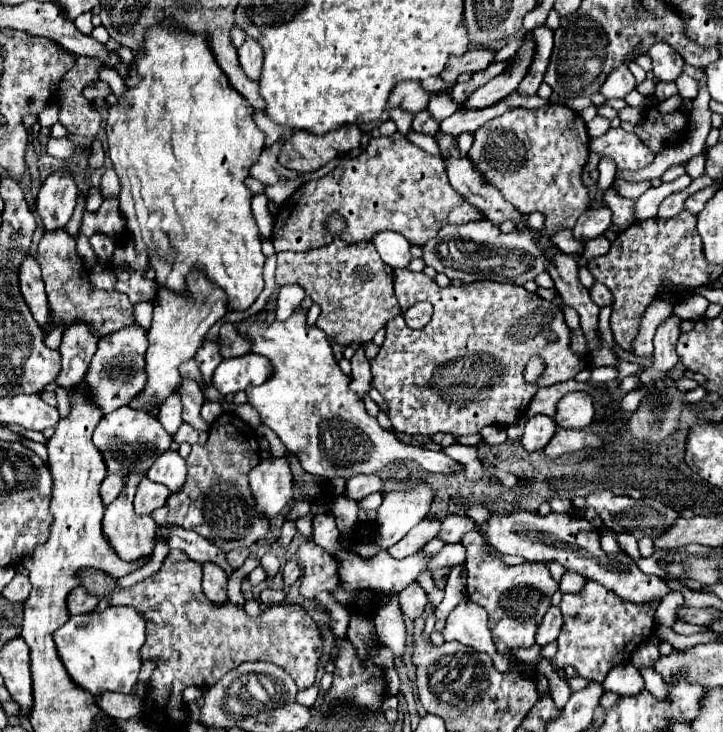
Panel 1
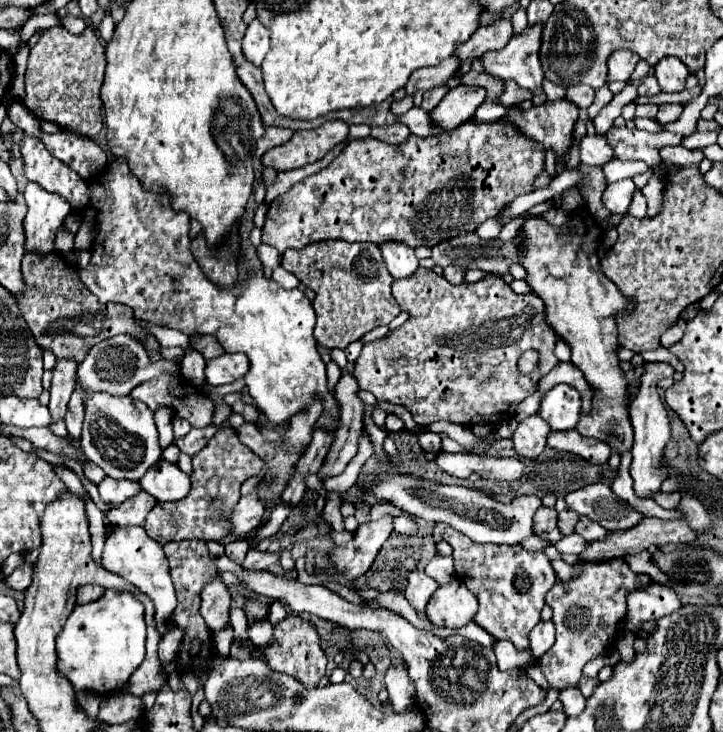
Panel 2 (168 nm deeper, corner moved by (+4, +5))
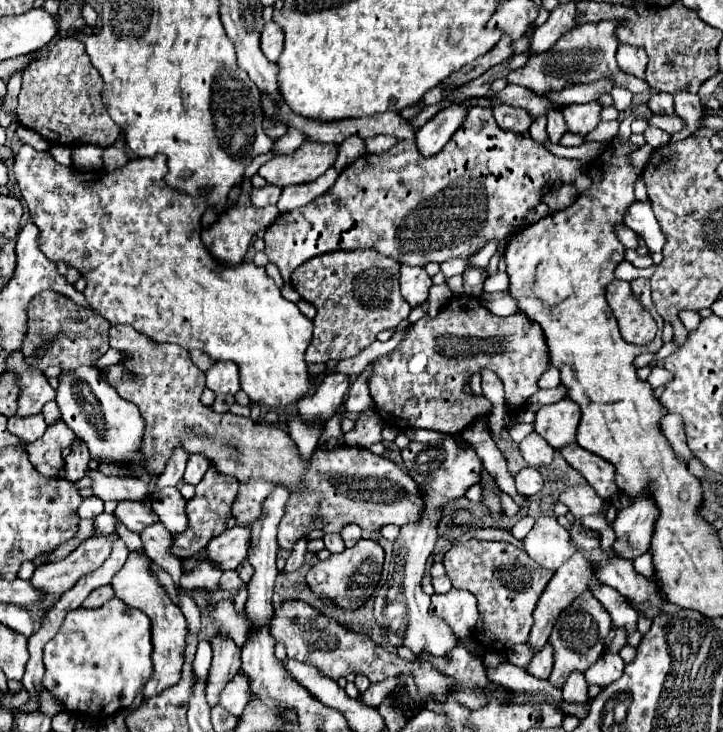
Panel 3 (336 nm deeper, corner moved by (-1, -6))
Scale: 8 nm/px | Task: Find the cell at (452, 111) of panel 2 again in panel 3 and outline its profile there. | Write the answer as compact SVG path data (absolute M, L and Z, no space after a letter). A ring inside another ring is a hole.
M450 105L448 109L434 115L424 127L418 129L418 135L416 135L418 151L426 157L436 155L448 143L454 131L458 131L458 127L466 117L466 111L468 111L466 107Z

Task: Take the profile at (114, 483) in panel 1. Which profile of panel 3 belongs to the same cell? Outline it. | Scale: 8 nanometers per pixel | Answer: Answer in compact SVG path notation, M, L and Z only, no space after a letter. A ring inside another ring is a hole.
M120 501L116 507L116 515L132 533L142 533L148 525L160 521L158 515L152 509L146 509L146 505L140 501Z

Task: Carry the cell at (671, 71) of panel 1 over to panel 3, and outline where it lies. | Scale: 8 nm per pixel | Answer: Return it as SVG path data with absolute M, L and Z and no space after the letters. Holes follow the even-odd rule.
M678 91L674 95L674 109L676 115L684 121L684 129L671 135L670 142L675 143L690 137L694 131L702 129L702 119L704 119L704 107L700 103L700 97L688 91Z

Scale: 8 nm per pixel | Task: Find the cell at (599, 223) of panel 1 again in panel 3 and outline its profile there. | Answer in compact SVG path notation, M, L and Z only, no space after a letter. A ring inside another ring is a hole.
M636 201L628 213L626 213L626 225L638 235L642 237L642 241L646 243L646 247L654 253L660 253L662 247L666 245L666 237L652 213L652 207L650 203L642 203L642 201Z

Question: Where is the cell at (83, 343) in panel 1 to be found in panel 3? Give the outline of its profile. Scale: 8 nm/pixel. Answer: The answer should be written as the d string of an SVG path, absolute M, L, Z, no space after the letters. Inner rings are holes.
M62 419L56 421L52 427L46 429L42 439L38 439L26 447L26 453L30 455L30 463L34 463L34 467L40 475L58 479L62 463L64 463L62 449L70 447L74 439L76 439L74 431L70 431L70 427L66 427L66 423L62 423Z

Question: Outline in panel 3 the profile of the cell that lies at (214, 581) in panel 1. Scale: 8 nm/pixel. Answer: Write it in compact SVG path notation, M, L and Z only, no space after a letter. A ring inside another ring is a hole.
M212 637L212 665L206 679L206 701L210 707L218 705L222 687L240 671L240 651L230 639Z

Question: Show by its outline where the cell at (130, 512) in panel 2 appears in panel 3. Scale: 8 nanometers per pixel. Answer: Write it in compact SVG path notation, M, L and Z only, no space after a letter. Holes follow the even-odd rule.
M92 537L86 543L78 545L66 559L38 567L34 571L30 583L36 589L44 589L46 593L62 595L70 587L74 587L74 583L82 575L92 573L108 559L110 545L112 545L112 539Z

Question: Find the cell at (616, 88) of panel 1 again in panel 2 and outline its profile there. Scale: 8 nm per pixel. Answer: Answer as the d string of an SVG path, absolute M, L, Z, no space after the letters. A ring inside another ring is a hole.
M615 50L607 60L607 82L627 82L633 74L635 64L639 62L639 56L631 50Z

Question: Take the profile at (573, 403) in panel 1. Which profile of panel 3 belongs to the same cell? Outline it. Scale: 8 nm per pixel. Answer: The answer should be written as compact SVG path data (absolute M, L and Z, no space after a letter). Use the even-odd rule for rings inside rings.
M562 399L554 405L542 407L536 413L534 431L542 435L554 449L560 449L574 441L578 423L580 423L580 407L570 399Z

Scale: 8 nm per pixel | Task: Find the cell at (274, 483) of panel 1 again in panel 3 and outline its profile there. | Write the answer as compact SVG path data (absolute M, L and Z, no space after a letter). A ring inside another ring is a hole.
M232 527L226 529L222 535L214 537L206 545L206 559L216 565L222 571L236 569L248 555L248 541L250 541L250 529L248 527Z

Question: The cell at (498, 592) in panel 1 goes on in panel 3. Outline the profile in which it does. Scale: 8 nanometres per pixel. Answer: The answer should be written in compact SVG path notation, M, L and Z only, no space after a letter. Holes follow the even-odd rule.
M470 539L458 547L452 547L444 555L446 575L452 587L466 589L478 599L480 619L474 627L472 639L486 651L506 651L516 643L526 643L532 627L532 611L538 597L546 589L554 571L540 567L522 549L512 543L478 541Z

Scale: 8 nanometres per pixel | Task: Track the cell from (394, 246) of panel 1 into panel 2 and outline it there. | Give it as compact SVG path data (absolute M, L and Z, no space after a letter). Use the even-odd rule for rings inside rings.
M379 244L387 270L393 278L407 278L419 268L419 260L415 258L413 248L405 248L405 244Z

